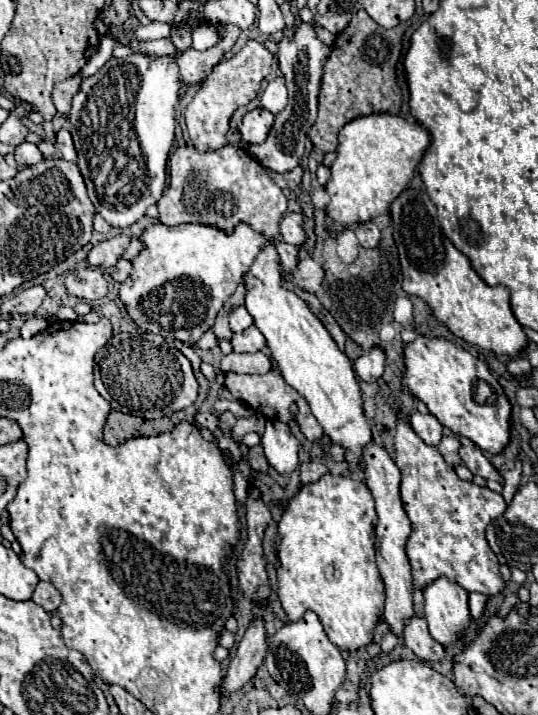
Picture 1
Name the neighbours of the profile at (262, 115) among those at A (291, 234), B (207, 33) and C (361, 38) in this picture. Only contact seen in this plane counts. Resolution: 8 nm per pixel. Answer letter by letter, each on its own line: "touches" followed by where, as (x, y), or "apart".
A: apart
B: apart
C: apart

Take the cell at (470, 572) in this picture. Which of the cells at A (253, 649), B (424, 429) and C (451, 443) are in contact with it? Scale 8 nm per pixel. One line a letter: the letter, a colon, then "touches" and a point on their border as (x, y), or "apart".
A: apart
B: touches (418, 435)
C: touches (444, 458)

